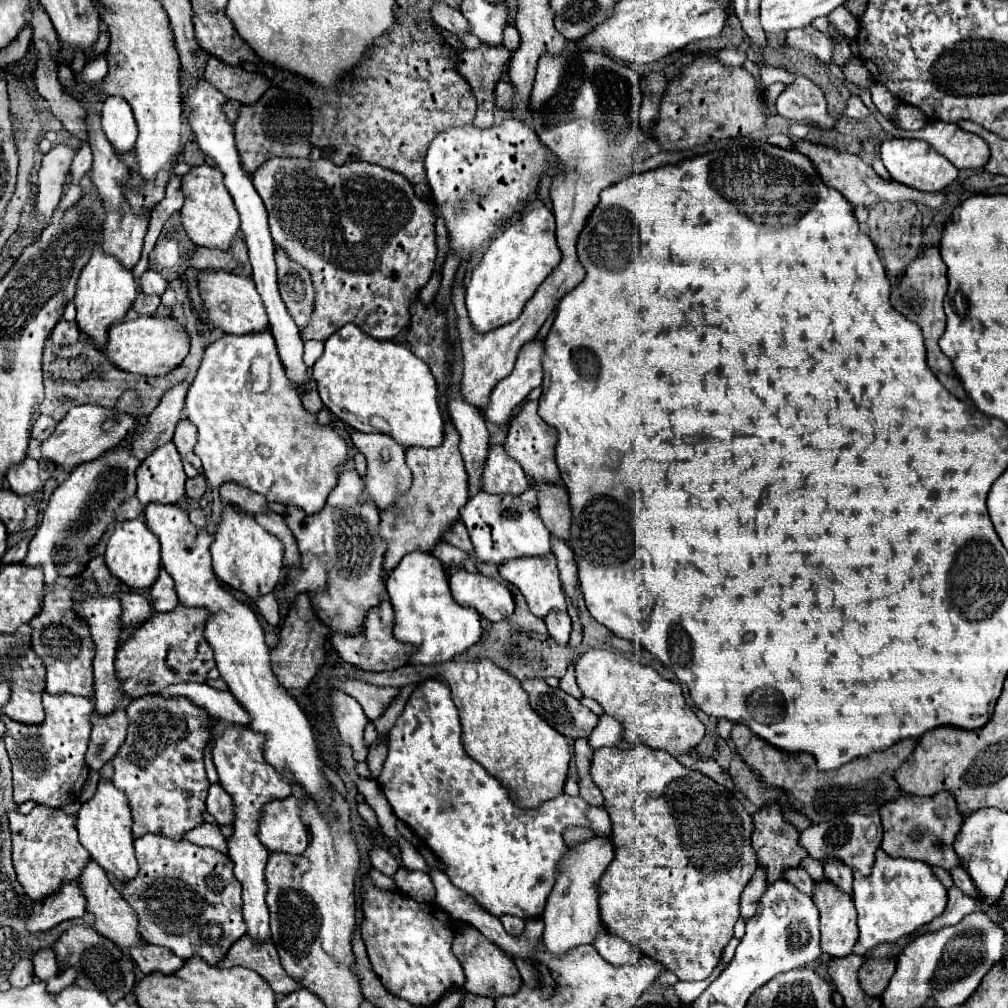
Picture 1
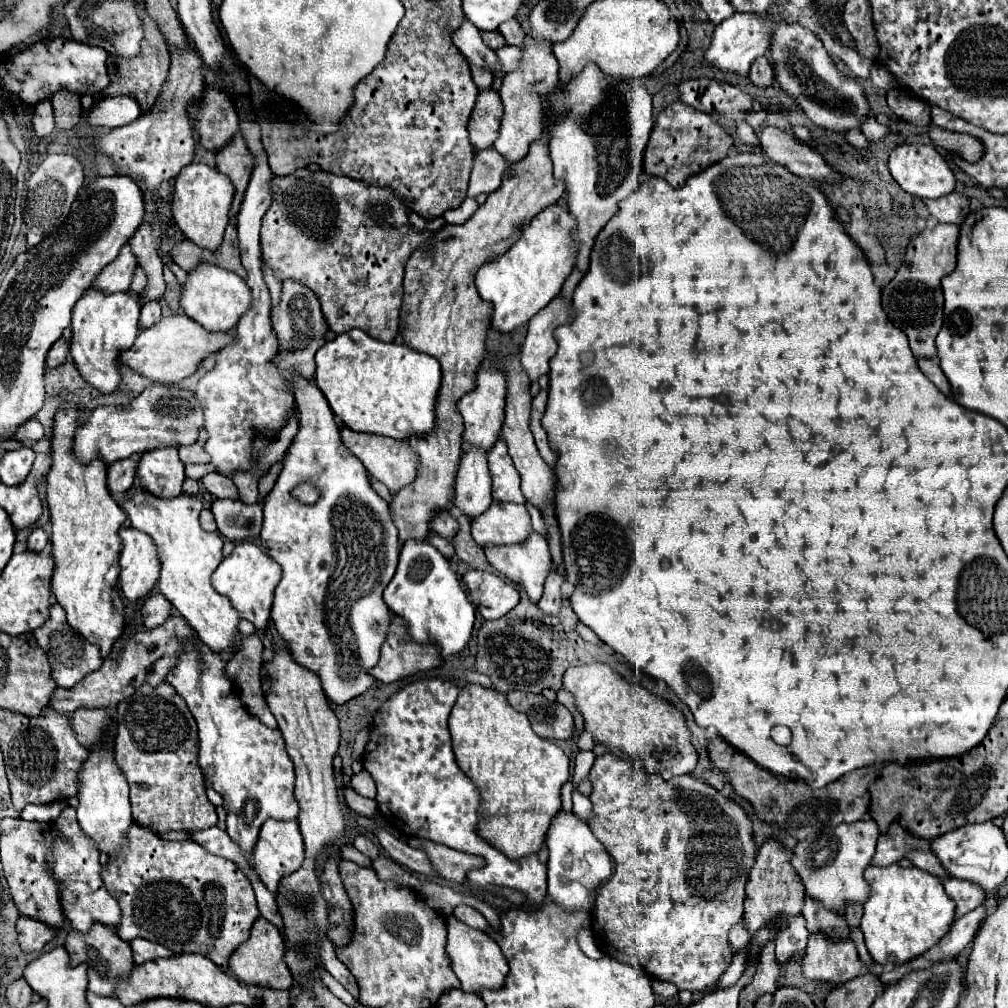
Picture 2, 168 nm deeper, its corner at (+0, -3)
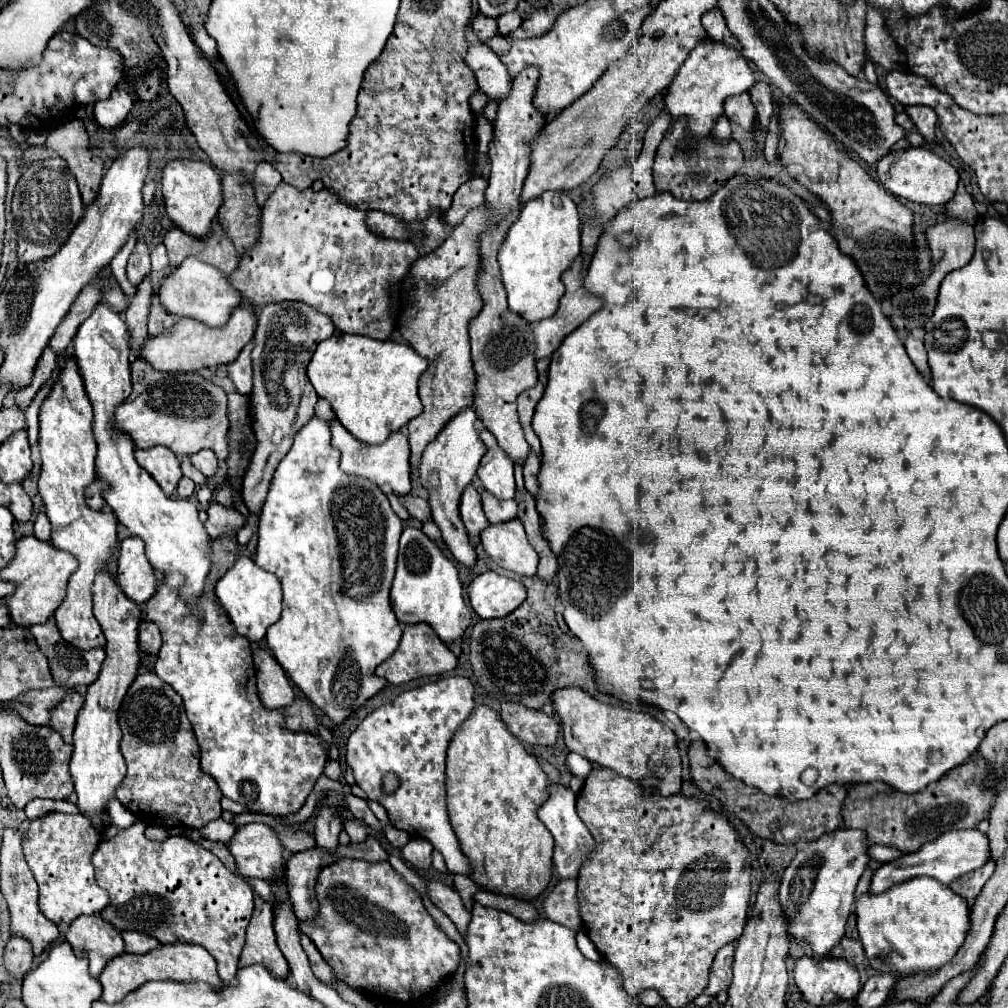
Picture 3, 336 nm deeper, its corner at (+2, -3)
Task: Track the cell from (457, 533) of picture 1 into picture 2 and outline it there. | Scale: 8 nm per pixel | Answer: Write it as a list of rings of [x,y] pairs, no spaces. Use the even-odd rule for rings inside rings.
[[[447,510],[437,512],[437,514],[431,518],[429,526],[431,526],[433,532],[437,532],[439,536],[443,536],[443,538],[447,538],[447,540],[453,540],[453,536],[457,534],[457,528],[459,528],[457,522],[455,522],[455,518],[451,518]]]

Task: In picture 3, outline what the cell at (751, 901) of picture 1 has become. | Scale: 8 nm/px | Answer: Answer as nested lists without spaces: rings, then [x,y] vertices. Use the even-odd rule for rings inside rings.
[[[727,944],[717,952],[715,962],[711,966],[711,980],[705,990],[707,996],[715,996],[729,988],[733,980],[733,950],[735,950],[735,944]]]

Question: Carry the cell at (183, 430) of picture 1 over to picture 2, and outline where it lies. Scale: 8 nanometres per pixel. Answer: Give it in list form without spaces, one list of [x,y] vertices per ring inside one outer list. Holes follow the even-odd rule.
[[[201,432],[199,440],[191,446],[179,446],[179,456],[183,460],[183,464],[207,464],[209,462],[209,454],[205,452],[205,440],[207,440],[207,432]]]

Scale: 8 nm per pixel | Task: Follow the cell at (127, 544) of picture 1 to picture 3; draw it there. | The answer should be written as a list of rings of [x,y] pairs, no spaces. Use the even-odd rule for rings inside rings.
[[[129,536],[121,542],[117,584],[123,594],[137,604],[147,602],[155,594],[155,570],[145,556],[139,536]]]

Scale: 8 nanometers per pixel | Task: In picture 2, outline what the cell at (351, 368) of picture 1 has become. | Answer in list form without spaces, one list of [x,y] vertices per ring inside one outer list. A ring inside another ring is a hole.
[[[349,330],[321,346],[315,354],[315,360],[317,360],[315,384],[325,394],[331,410],[353,432],[377,434],[395,440],[407,440],[411,434],[425,436],[431,432],[435,420],[435,396],[441,380],[441,368],[433,356],[417,352],[405,344],[381,342],[377,338],[371,338],[363,330]]]

